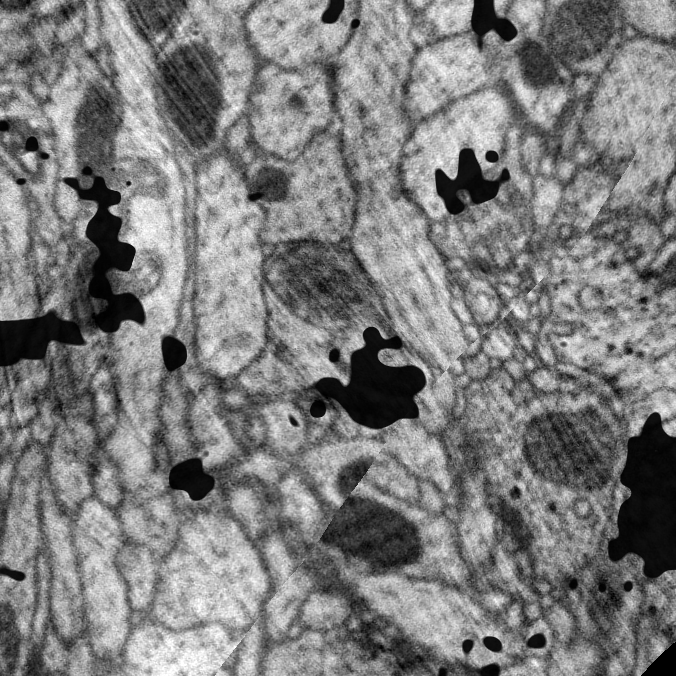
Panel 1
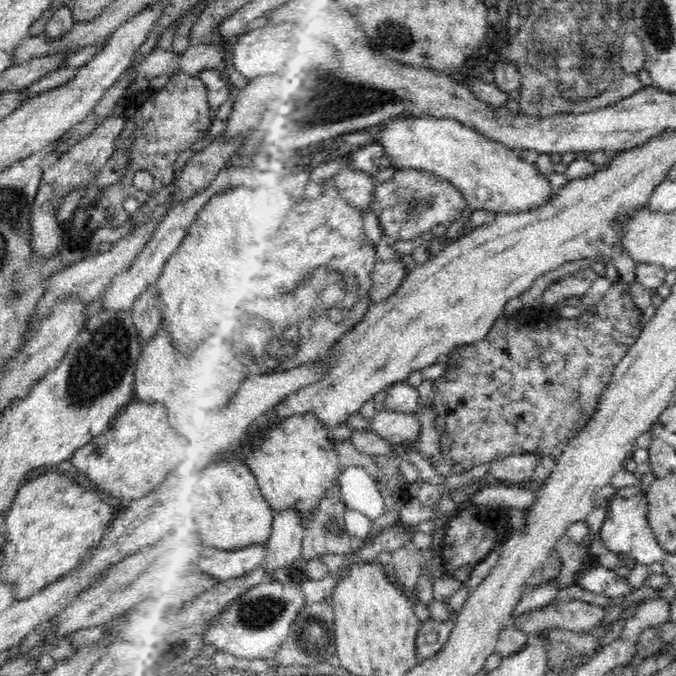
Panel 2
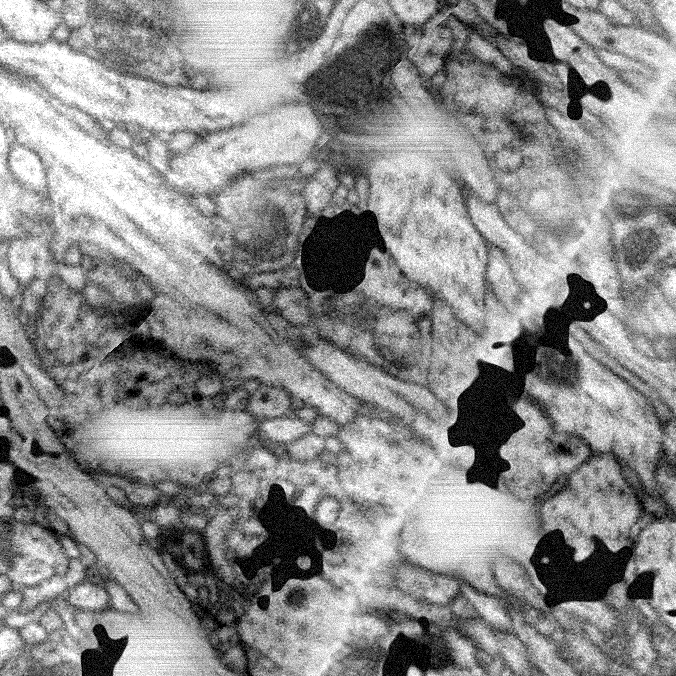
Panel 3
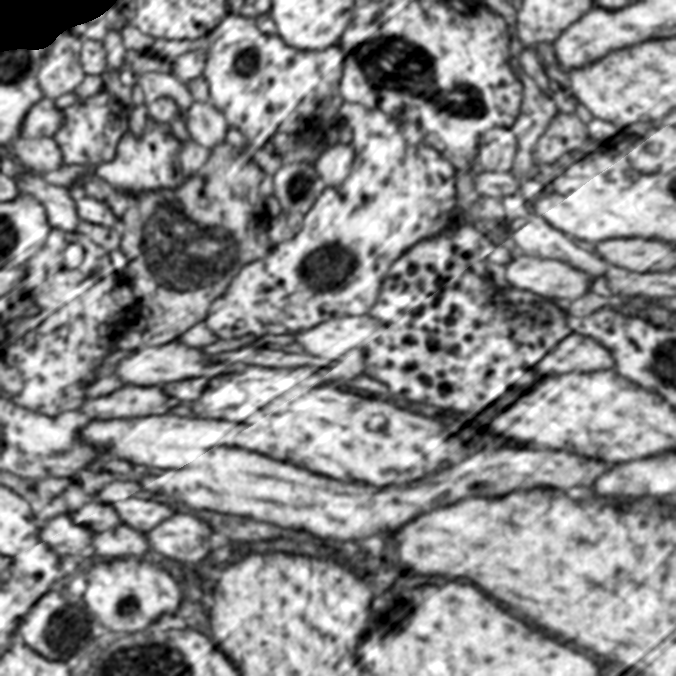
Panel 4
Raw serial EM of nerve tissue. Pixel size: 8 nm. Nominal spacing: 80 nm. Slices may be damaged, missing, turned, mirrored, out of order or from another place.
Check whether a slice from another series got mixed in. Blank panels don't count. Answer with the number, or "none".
4

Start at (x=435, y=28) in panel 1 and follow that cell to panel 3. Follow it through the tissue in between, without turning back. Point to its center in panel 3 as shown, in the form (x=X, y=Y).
(x=436, y=588)

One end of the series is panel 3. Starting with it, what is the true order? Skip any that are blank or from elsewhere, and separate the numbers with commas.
3, 2, 1

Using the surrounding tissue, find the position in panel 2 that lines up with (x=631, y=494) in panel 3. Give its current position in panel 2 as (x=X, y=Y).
(x=12, y=497)

